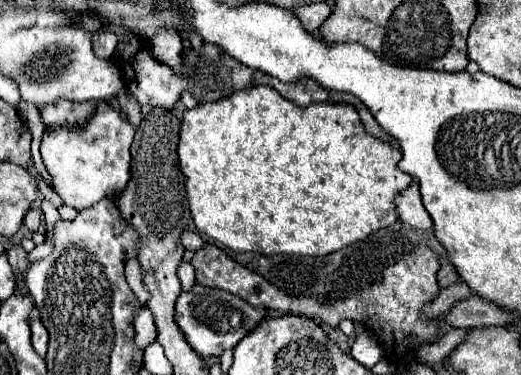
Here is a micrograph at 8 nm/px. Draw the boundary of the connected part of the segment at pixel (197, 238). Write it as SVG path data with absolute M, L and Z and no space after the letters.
M184 231L182 233L182 237L180 237L180 241L182 241L182 245L186 245L186 249L190 249L190 251L198 251L200 247L204 247L204 239L202 239L202 235L200 233L194 233L194 231Z

